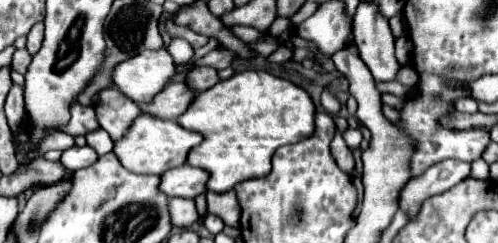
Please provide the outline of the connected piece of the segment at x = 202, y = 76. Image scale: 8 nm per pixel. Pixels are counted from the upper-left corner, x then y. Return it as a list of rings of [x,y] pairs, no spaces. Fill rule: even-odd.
[[[196,66],[186,76],[186,86],[192,88],[194,92],[202,92],[202,90],[214,86],[216,82],[218,82],[216,70],[214,68],[206,68],[206,66]]]

